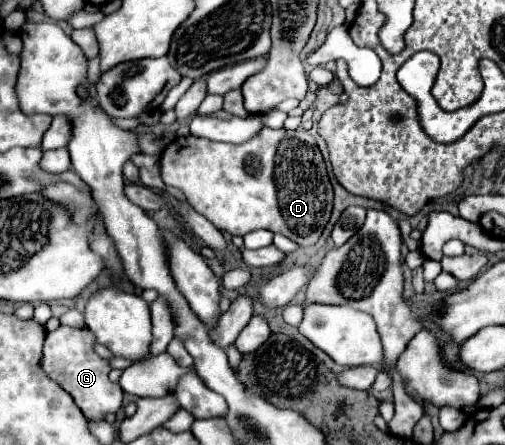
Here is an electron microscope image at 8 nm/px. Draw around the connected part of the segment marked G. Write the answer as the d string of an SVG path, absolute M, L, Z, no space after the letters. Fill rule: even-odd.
M61 325L57 331L47 333L45 347L43 347L43 369L45 373L57 381L77 403L77 407L89 417L89 419L101 419L103 413L117 413L121 409L121 397L123 389L119 383L109 381L111 367L105 359L101 359L93 351L95 335L89 329L73 329Z

